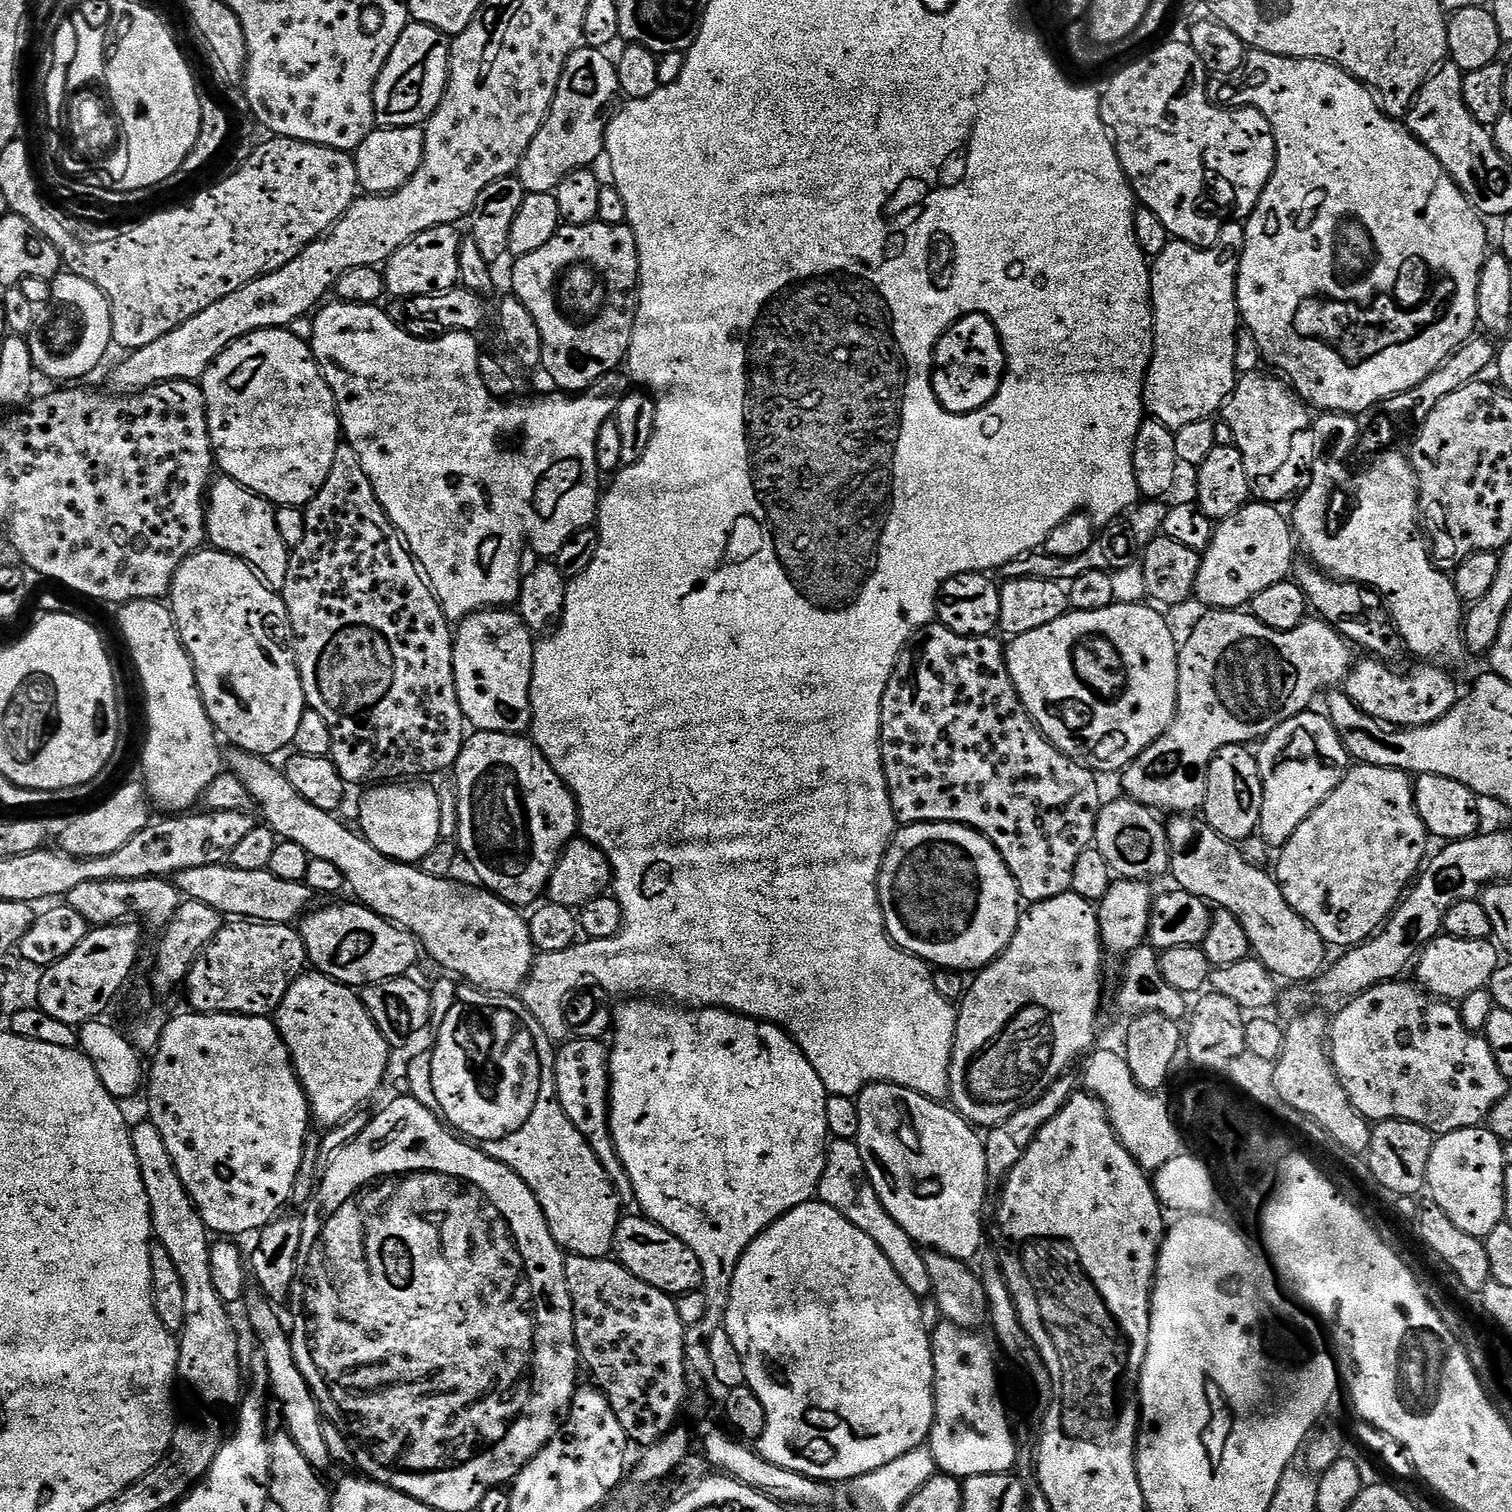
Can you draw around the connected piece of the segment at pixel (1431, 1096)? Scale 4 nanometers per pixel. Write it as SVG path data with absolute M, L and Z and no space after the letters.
M1403 979L1389 980L1386 984L1379 984L1370 990L1366 990L1361 996L1353 996L1343 1005L1344 1008L1330 1020L1330 1031L1328 1033L1328 1047L1332 1057L1332 1065L1350 1098L1350 1102L1358 1112L1370 1122L1382 1120L1405 1120L1414 1122L1418 1126L1428 1129L1433 1134L1443 1134L1446 1132L1457 1132L1463 1128L1475 1128L1483 1125L1487 1121L1488 1115L1492 1112L1492 1107L1510 1091L1510 1082L1498 1070L1498 1062L1494 1058L1494 1050L1490 1050L1488 1041L1478 1032L1471 1032L1462 1022L1460 1009L1455 1003L1445 1002L1437 997L1429 996L1423 988L1415 983L1404 984Z

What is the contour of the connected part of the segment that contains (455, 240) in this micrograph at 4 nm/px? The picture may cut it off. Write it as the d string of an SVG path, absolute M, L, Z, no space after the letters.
M451 224L434 226L402 245L382 268L387 295L392 298L438 296L441 292L449 292L457 287L460 279L458 254L462 236L456 231Z

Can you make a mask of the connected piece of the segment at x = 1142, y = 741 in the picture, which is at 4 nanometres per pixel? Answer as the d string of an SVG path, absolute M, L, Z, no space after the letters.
M1114 602L1093 612L1069 610L1050 626L1011 637L1004 650L1010 678L1040 733L1062 754L1097 774L1119 773L1127 768L1168 729L1176 716L1178 645L1167 619L1159 616L1155 607L1147 606L1152 607L1144 602Z

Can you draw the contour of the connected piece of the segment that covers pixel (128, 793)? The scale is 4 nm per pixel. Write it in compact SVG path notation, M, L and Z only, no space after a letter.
M121 783L116 791L102 804L96 805L91 812L81 812L67 821L68 829L60 836L59 847L71 856L105 856L122 850L134 834L138 834L150 822L148 816L150 797L143 783Z

